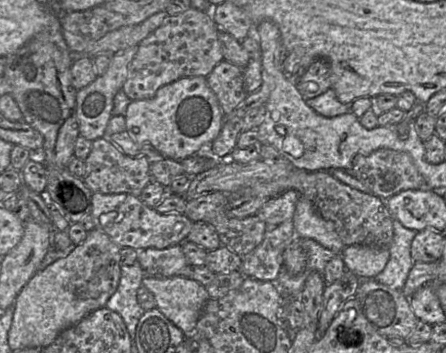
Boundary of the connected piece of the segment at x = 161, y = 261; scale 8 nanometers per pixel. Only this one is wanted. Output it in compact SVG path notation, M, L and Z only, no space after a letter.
M181 244L165 249L146 248L139 250L138 262L146 276L190 278L192 267L187 261Z

